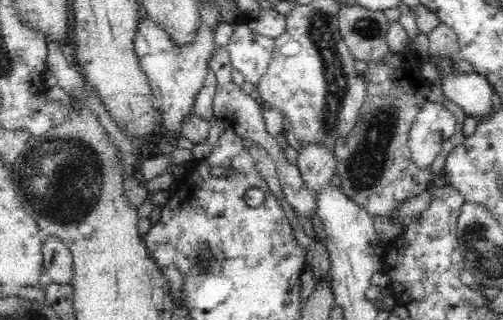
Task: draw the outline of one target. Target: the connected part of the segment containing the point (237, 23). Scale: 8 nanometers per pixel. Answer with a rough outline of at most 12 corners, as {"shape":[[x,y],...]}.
{"shape":[[232,23],[230,63],[257,88],[272,61],[275,38]]}

